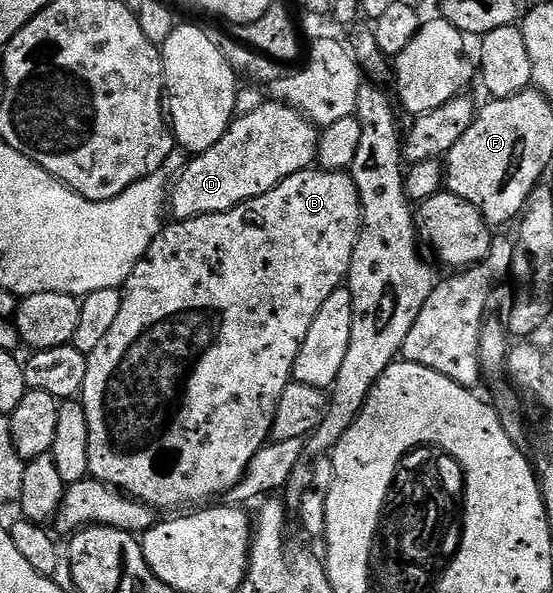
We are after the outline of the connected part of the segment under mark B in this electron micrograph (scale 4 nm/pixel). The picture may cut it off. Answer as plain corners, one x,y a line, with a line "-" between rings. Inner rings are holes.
323,169
294,173
286,177
286,181
270,189
270,193
262,193
262,197
254,197
229,211
199,215
161,226
160,232
148,246
148,251
136,262
130,277
122,284
122,309
114,320
110,333
106,333
104,340
98,344
98,349
87,355
88,368
82,402
90,433
89,476
123,491
130,499
148,503
157,509
192,509
197,505
219,500
216,499
219,495
227,496
246,473
258,449
269,442
280,398
286,385
293,382
292,370
298,349
302,349
302,341
306,341
306,333
310,333
310,325
314,325
318,309
326,305
326,297
345,286
359,232
360,198
351,174

